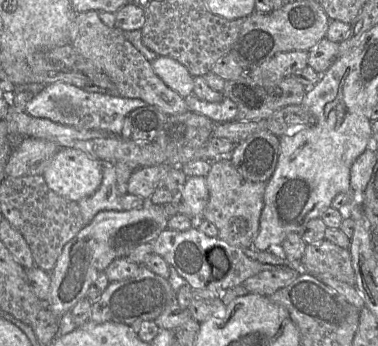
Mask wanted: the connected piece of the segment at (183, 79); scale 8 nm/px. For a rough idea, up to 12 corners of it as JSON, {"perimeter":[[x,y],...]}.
{"perimeter":[[158,56],[155,74],[183,98],[193,93],[193,76],[178,61]]}

